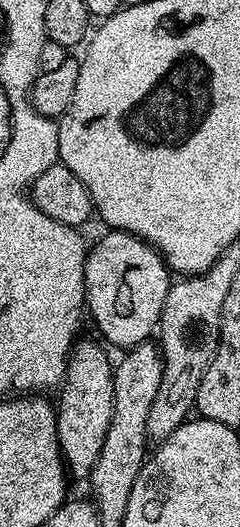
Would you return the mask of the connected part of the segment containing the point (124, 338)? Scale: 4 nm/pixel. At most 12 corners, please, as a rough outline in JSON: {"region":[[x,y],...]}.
{"region":[[106,231],[84,263],[88,317],[118,351],[159,328],[172,270]]}

